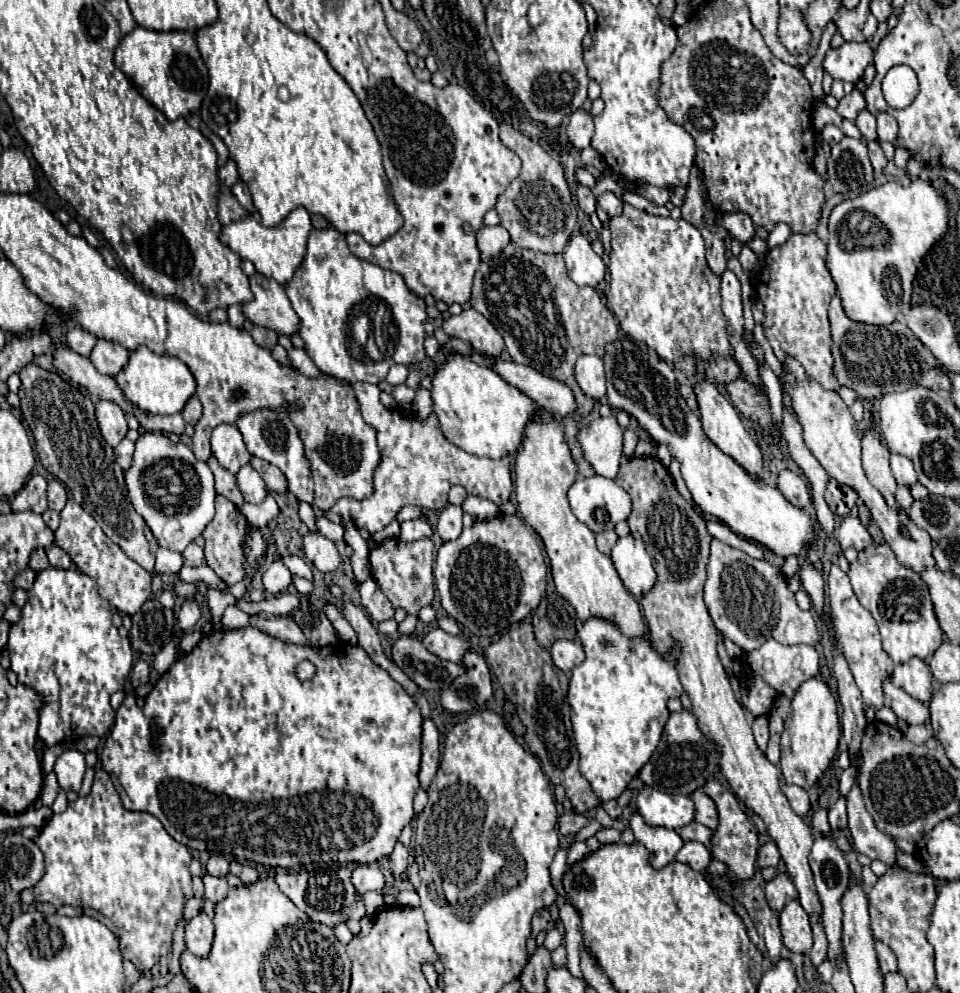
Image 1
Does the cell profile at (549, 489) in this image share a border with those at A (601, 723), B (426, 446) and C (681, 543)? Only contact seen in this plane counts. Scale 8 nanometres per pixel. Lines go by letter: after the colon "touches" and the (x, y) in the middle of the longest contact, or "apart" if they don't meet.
A: touches (615, 624)
B: touches (513, 481)
C: touches (642, 615)

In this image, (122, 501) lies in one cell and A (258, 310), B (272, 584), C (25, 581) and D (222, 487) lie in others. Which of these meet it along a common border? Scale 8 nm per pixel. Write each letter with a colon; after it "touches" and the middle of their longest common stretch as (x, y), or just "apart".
A: apart
B: apart
C: apart
D: apart

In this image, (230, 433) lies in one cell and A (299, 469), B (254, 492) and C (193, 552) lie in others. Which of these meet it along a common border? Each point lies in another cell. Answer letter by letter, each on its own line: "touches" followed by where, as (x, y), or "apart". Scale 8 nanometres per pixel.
A: touches (242, 440)
B: touches (242, 467)
C: apart

